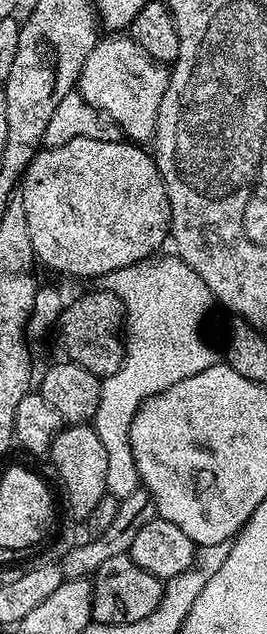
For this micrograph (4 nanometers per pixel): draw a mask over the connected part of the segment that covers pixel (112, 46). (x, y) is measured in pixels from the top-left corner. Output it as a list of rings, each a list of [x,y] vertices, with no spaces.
[[[104,36],[97,41],[96,47],[86,56],[86,64],[80,73],[78,92],[95,110],[107,116],[120,127],[125,139],[137,144],[144,144],[155,135],[158,104],[162,104],[162,96],[168,87],[170,73],[167,65],[155,60],[142,49],[130,36]]]

